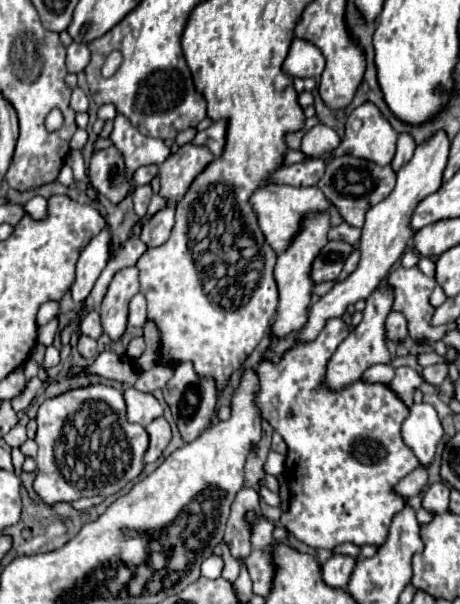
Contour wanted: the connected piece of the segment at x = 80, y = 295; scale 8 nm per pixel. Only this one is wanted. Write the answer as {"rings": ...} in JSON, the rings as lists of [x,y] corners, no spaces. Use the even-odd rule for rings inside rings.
{"rings":[[[106,224],[100,230],[100,234],[96,234],[90,240],[90,244],[82,250],[80,260],[76,264],[76,280],[70,288],[74,302],[84,302],[88,298],[100,272],[106,268],[110,260],[110,240],[112,240],[112,234]]]}

